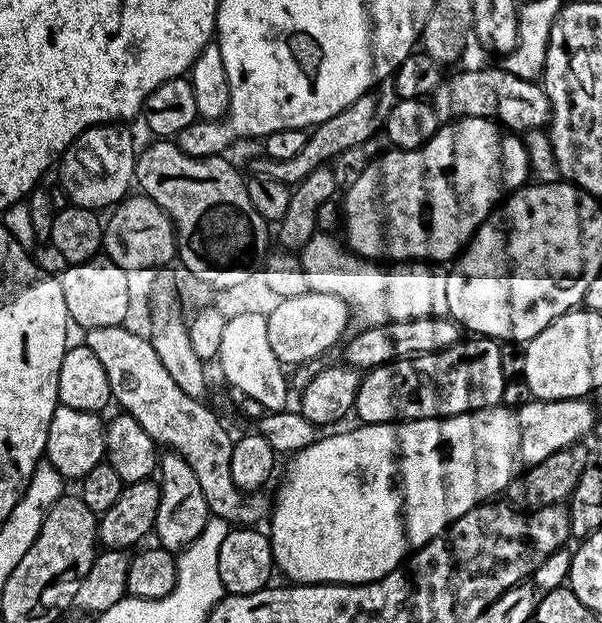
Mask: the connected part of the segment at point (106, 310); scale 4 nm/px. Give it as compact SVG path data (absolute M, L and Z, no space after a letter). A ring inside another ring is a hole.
M97 254L91 260L81 264L69 264L64 270L64 273L59 273L58 279L62 286L62 298L66 298L68 319L75 327L77 324L80 330L87 330L98 326L121 326L127 321L124 319L132 308L132 284L128 281L131 280L129 272L122 270L122 266Z

